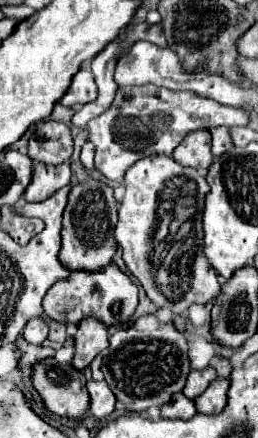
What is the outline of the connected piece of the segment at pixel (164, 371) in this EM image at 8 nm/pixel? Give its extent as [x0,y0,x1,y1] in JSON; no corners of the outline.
[101,315,191,413]

